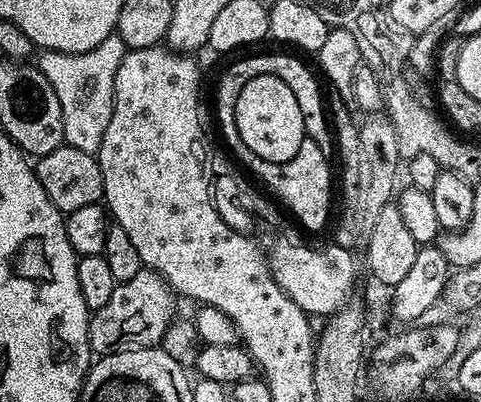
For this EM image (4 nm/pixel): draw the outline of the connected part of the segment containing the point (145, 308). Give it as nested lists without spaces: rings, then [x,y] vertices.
[[[147,267],[134,279],[117,284],[114,295],[90,317],[90,343],[93,354],[119,353],[121,349],[146,349],[161,344],[164,332],[177,316],[177,294],[160,274]]]

